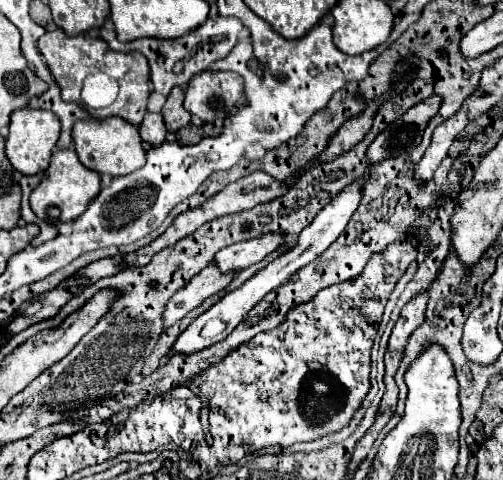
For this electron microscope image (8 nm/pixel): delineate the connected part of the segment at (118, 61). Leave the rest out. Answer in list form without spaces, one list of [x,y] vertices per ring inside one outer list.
[[[62,28],[50,30],[46,32],[40,40],[38,40],[38,48],[42,52],[42,56],[46,58],[50,72],[54,76],[54,80],[58,82],[60,90],[62,90],[62,100],[66,102],[80,102],[80,90],[82,90],[82,82],[86,76],[94,74],[94,72],[104,72],[110,78],[116,78],[116,82],[120,84],[120,92],[118,98],[112,106],[106,108],[88,108],[92,118],[108,118],[108,116],[120,116],[130,124],[140,124],[146,112],[146,100],[150,94],[150,84],[148,84],[148,62],[140,52],[114,52],[110,50],[110,46],[102,40],[102,38],[92,38],[90,34],[80,34],[80,36],[66,36],[66,32],[62,32]]]

